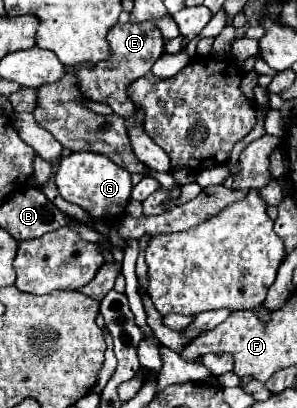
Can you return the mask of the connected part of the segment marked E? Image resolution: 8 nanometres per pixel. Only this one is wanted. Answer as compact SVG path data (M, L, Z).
M117 23L107 33L107 41L111 47L111 55L105 61L97 63L77 63L73 65L73 73L77 77L77 85L81 95L91 101L107 103L113 112L121 117L133 117L135 105L127 95L127 88L135 83L139 77L151 71L153 63L163 53L163 37L161 31L153 23Z

